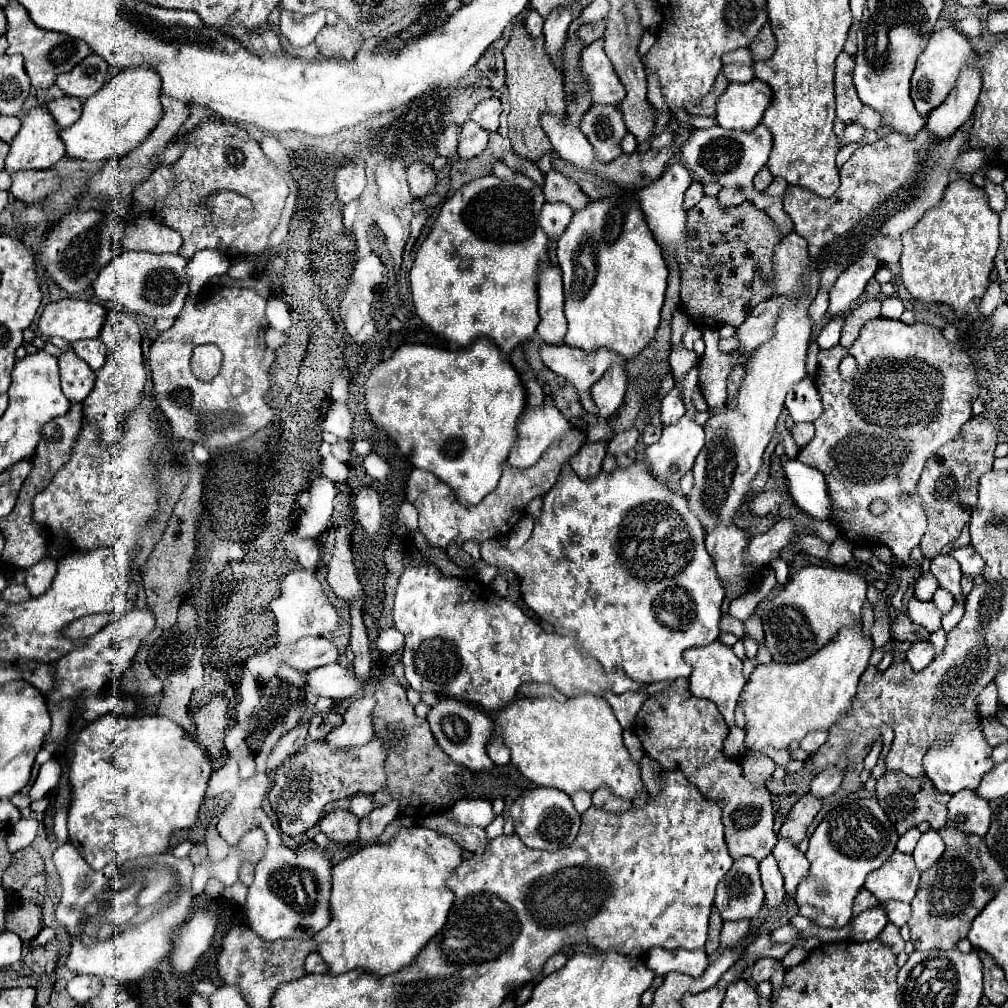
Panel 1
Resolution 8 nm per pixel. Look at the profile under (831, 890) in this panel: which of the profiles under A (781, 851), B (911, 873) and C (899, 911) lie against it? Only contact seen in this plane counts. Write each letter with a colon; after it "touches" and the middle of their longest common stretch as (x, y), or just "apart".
A: touches (807, 872)
B: touches (877, 868)
C: apart

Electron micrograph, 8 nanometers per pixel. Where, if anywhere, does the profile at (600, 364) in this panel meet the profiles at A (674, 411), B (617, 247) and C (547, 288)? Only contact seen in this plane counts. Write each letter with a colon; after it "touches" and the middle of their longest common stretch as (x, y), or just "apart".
A: apart
B: touches (595, 350)
C: touches (552, 345)

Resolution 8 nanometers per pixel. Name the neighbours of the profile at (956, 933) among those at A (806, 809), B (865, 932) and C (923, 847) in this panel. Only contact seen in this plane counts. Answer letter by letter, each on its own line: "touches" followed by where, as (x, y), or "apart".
A: apart
B: apart
C: touches (942, 853)

